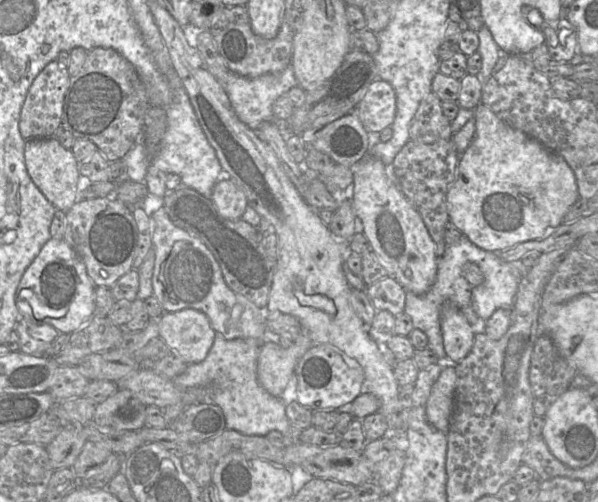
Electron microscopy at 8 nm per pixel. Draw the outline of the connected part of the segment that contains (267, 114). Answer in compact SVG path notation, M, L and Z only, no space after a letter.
M290 64L281 72L268 73L255 78L248 78L228 72L228 81L222 86L229 97L237 117L249 128L256 130L262 122L275 120L272 111L274 101L297 85L294 70Z

